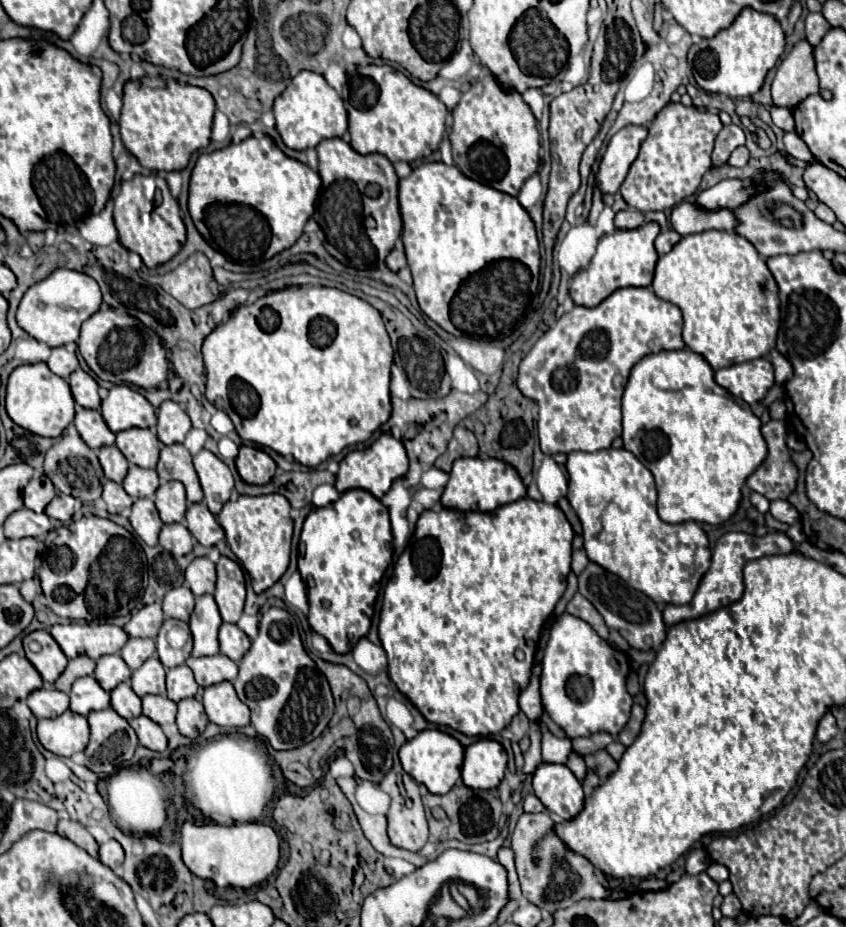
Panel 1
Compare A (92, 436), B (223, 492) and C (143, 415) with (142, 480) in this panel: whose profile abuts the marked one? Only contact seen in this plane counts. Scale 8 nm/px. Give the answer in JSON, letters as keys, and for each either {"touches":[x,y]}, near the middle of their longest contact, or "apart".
{"A":"apart","B":"apart","C":"apart"}

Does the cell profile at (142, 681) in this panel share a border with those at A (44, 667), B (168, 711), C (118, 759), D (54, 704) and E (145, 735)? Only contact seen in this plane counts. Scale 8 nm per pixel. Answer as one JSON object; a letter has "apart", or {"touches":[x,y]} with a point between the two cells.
{"A":"apart","B":{"touches":[153,694]},"C":"apart","D":"apart","E":"apart"}

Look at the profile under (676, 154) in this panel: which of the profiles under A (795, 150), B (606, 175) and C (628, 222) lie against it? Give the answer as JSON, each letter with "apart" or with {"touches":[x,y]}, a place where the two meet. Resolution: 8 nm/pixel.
{"A":"apart","B":{"touches":[634,160]},"C":{"touches":[636,210]}}

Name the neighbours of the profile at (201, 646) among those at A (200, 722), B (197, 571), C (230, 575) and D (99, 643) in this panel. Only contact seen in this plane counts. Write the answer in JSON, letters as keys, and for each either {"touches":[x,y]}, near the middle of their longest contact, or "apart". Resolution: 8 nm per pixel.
{"A":"apart","B":{"touches":[204,594]},"C":{"touches":[217,608]},"D":"apart"}

